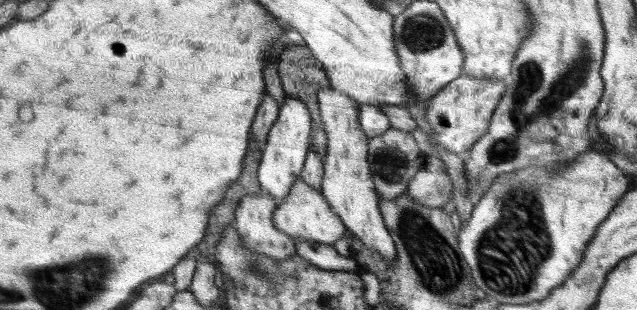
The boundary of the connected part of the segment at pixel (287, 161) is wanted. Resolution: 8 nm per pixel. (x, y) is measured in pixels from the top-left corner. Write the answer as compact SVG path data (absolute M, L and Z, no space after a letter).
M287 97L279 107L278 119L267 135L267 142L261 151L261 158L256 170L262 191L278 203L288 197L292 185L299 178L304 162L311 147L311 115L309 109L298 99Z

